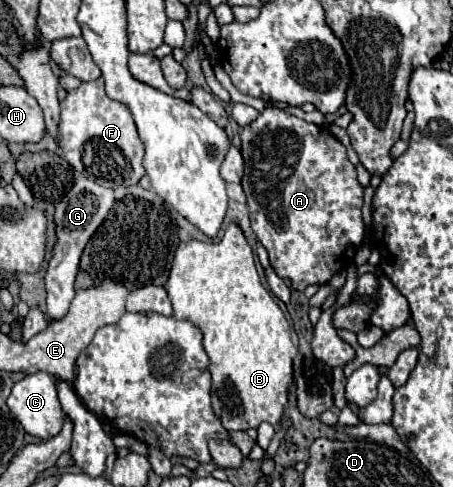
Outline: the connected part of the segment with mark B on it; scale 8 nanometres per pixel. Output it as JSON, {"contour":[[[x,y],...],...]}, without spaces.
{"contour":[[[230,224],[220,242],[198,242],[190,240],[180,244],[172,262],[170,278],[166,284],[172,300],[174,318],[190,320],[202,332],[202,346],[210,358],[212,374],[212,410],[220,418],[222,426],[232,430],[258,428],[260,422],[276,426],[282,420],[284,406],[288,404],[288,388],[292,384],[292,358],[298,348],[292,342],[290,324],[284,312],[274,302],[270,292],[262,286],[254,266],[252,250],[236,224]]]}

